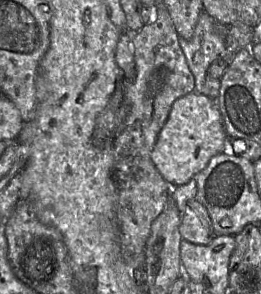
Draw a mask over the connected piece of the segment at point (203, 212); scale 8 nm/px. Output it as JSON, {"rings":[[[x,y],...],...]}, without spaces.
{"rings":[[[197,199],[188,201],[179,227],[183,239],[194,244],[209,244],[215,237],[207,209]]]}

